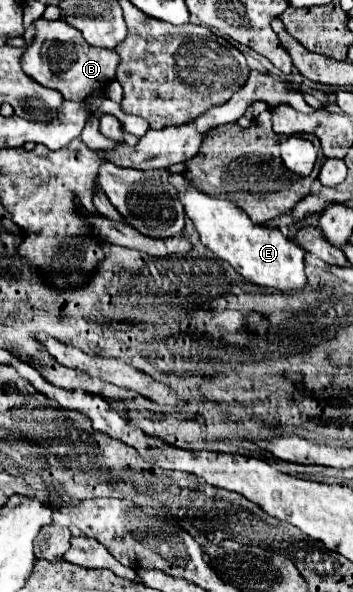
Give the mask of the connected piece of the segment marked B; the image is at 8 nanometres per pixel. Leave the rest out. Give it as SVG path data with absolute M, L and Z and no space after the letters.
M40 17L34 25L36 39L22 57L22 69L40 85L60 91L66 101L82 103L94 91L106 91L108 83L116 79L116 67L120 63L116 51L88 45L82 33L62 19L46 21Z

